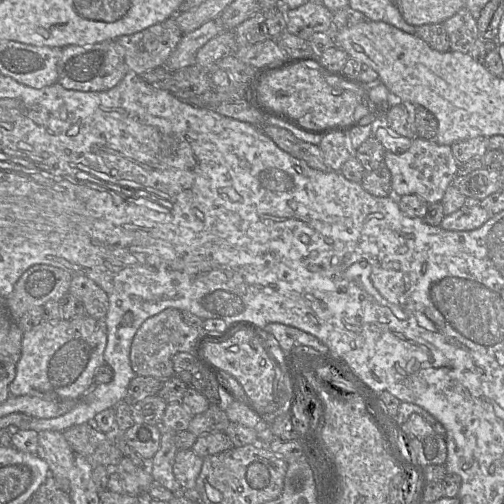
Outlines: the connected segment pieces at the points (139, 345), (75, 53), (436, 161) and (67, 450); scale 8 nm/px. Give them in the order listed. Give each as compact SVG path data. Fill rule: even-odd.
M167 308L143 322L136 332L130 349L130 364L137 376L166 380L175 374L172 358L180 352L189 352L201 333L201 329L187 324L182 312Z
M115 40L84 46L69 45L61 50L57 83L65 89L83 92L105 91L116 86L128 73L125 50Z
M412 139L410 148L401 154L386 152L384 164L391 173L393 196L414 194L428 204L441 202L448 186L457 176L458 162L453 156L450 145L439 145L433 140Z
M58 431L38 432L37 455L49 466L50 475L58 486L69 493L69 472L74 465L74 452Z

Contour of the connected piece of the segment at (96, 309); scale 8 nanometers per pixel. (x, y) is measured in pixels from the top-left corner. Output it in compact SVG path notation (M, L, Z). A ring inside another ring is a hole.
M82 275L73 276L69 292L83 303L86 315L105 320L109 308L108 296L93 280Z

